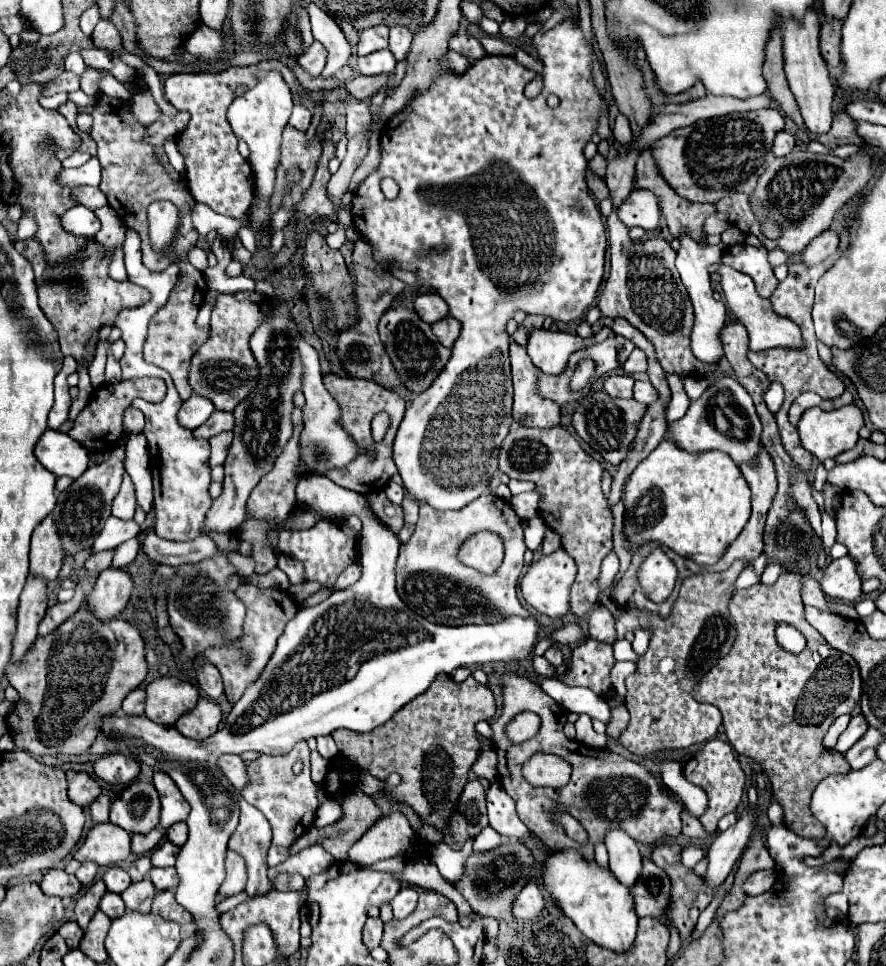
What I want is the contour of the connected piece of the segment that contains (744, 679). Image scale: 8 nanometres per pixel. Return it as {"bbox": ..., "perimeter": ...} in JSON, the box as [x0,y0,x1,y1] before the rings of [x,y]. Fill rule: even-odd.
{"bbox":[694,572,862,838],"perimeter":[[[782,572],[778,580],[770,586],[758,582],[746,590],[736,590],[730,600],[730,614],[736,622],[738,638],[730,654],[720,658],[718,664],[712,666],[700,678],[700,682],[696,682],[694,698],[698,702],[714,704],[722,712],[724,730],[734,750],[738,754],[752,758],[766,770],[772,798],[784,810],[786,828],[790,828],[794,834],[804,838],[822,838],[824,826],[810,812],[810,796],[816,784],[826,776],[844,774],[850,770],[842,754],[828,752],[822,746],[822,736],[840,714],[852,714],[856,702],[860,700],[862,680],[858,666],[852,656],[830,648],[824,642],[824,638],[806,622],[798,574]],[[780,622],[794,626],[806,638],[806,648],[800,654],[792,654],[776,642],[776,626]]]}

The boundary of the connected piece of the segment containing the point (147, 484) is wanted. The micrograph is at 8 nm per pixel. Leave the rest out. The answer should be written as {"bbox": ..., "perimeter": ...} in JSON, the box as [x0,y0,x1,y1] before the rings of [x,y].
{"bbox":[124,434,152,512],"perimeter":[[[132,434],[126,444],[126,456],[124,456],[124,468],[132,476],[132,482],[136,486],[136,500],[138,506],[142,506],[146,512],[152,510],[152,474],[148,466],[148,442],[140,434]]]}

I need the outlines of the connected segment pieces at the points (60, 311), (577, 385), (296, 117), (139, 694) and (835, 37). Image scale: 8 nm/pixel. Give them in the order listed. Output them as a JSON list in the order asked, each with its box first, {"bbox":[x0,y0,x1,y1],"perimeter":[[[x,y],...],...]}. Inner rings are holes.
[{"bbox":[16,238,148,366],"perimeter":[[[36,238],[18,240],[16,250],[30,260],[36,284],[38,284],[38,296],[40,296],[40,308],[46,314],[46,318],[52,322],[52,326],[58,332],[60,348],[64,356],[72,356],[78,366],[90,366],[96,352],[88,348],[88,342],[94,334],[94,330],[100,330],[104,326],[114,326],[114,320],[120,310],[124,308],[136,308],[144,302],[148,302],[148,290],[130,284],[130,282],[116,282],[108,276],[108,266],[112,262],[112,252],[104,252],[96,240],[90,240],[80,252],[70,256],[62,266],[62,276],[58,276],[52,266],[48,264],[44,250]]]},{"bbox":[572,360,594,390],"perimeter":[[[584,360],[584,362],[576,368],[576,374],[574,374],[574,378],[572,378],[572,390],[584,388],[584,386],[590,382],[592,372],[594,372],[592,360]]]},{"bbox":[288,104,312,132],"perimeter":[[[301,104],[294,105],[288,124],[297,130],[306,132],[311,123],[312,115],[308,109]]]},{"bbox":[122,688,146,714],"perimeter":[[[136,688],[132,690],[124,702],[122,702],[122,710],[126,714],[144,714],[144,700],[146,700],[146,692],[144,688]]]},{"bbox":[820,20,842,70],"perimeter":[[[842,20],[824,22],[820,26],[820,54],[828,64],[828,70],[836,70],[840,66],[840,30]]]}]

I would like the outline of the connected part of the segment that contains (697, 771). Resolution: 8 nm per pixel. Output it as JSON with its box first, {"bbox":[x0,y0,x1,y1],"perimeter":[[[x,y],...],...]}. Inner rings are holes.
{"bbox":[684,740,744,834],"perimeter":[[[708,740],[704,746],[702,746],[702,752],[696,754],[694,758],[690,758],[688,762],[684,762],[684,778],[688,782],[692,782],[694,786],[700,786],[706,794],[708,794],[708,808],[704,810],[704,814],[700,816],[700,822],[704,826],[704,830],[708,834],[714,834],[716,832],[716,826],[718,826],[718,820],[724,816],[724,814],[730,814],[730,812],[736,812],[740,802],[742,802],[742,792],[744,792],[744,772],[734,756],[734,750],[728,742],[722,742],[722,740]]]}

